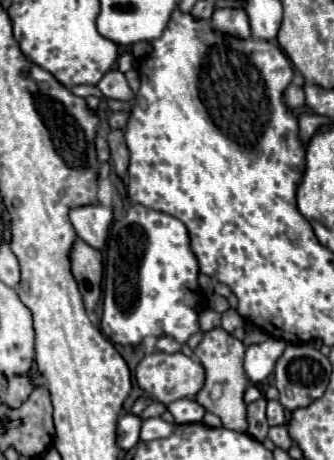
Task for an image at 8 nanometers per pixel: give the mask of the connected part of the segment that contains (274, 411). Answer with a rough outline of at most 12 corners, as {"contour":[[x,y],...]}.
{"contour":[[279,401],[267,403],[271,427],[285,423],[285,409]]}

